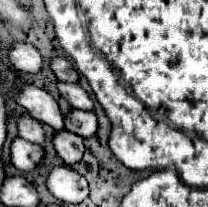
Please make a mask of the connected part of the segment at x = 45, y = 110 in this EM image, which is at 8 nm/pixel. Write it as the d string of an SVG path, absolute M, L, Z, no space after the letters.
M24 84L18 92L18 104L24 106L28 114L38 122L44 122L56 130L64 128L64 116L60 112L60 106L46 90L36 88L34 84Z

